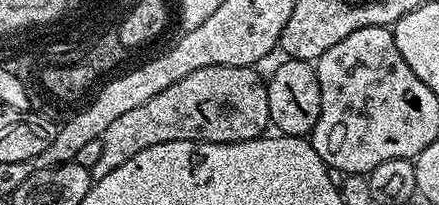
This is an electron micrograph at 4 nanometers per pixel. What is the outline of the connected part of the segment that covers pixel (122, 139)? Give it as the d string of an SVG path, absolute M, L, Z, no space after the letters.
M256 67L194 69L194 73L186 73L182 81L174 81L170 89L162 89L162 93L154 93L154 97L138 105L138 109L130 109L130 113L122 113L122 117L116 118L111 123L110 129L106 129L106 133L100 136L102 154L90 169L93 180L106 177L106 173L114 173L118 165L130 161L134 153L142 153L142 149L150 149L150 145L183 139L196 139L200 143L241 143L261 138L270 127L270 105L268 104L268 84L265 76L260 76L258 72Z

